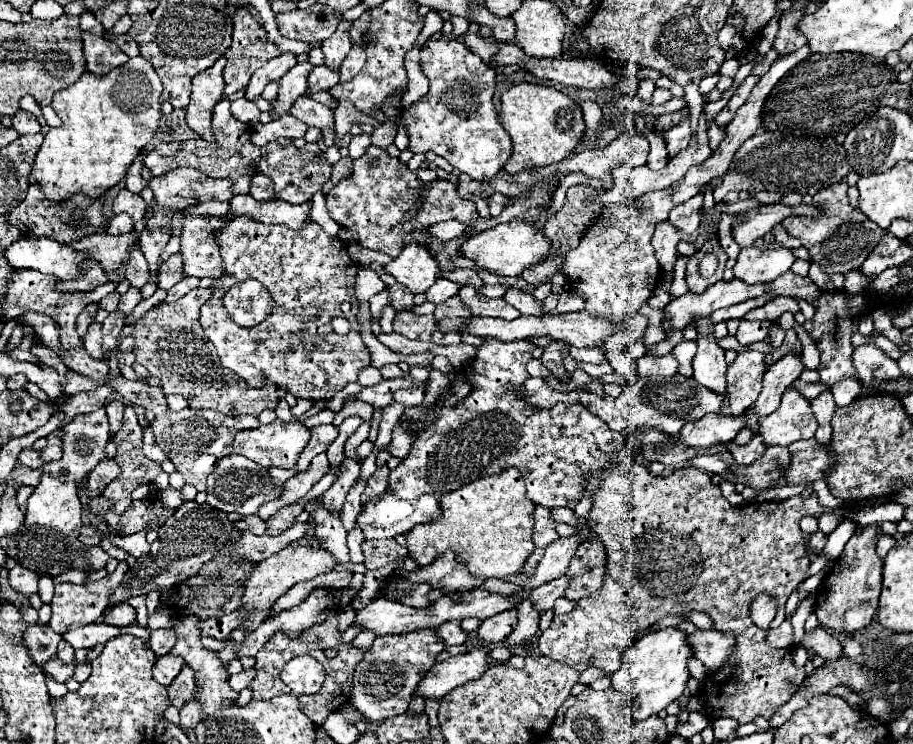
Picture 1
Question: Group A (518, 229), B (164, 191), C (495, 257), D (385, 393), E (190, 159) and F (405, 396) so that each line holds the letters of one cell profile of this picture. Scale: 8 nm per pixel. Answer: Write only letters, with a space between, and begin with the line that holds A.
A C
B
D
E
F

